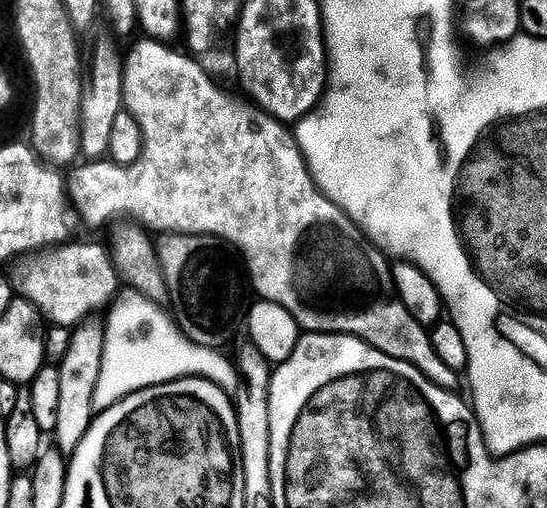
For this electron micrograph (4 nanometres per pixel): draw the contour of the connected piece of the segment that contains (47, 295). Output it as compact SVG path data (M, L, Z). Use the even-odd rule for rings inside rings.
M64 244L62 248L52 248L46 255L31 259L36 261L29 262L20 271L19 281L17 277L17 289L22 300L34 305L36 310L46 320L48 317L51 320L50 324L55 327L82 325L92 316L90 313L94 311L95 305L112 300L113 293L107 289L118 290L121 285L114 264L108 263L109 257L106 252L99 253L95 245L71 244ZM47 255L48 257L43 257ZM95 261L99 265L95 265Z

